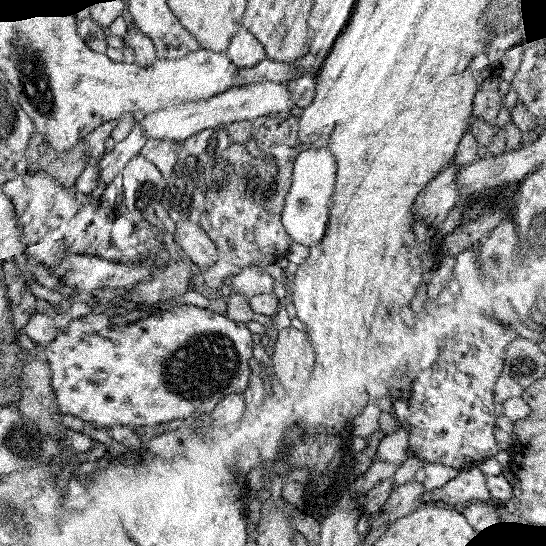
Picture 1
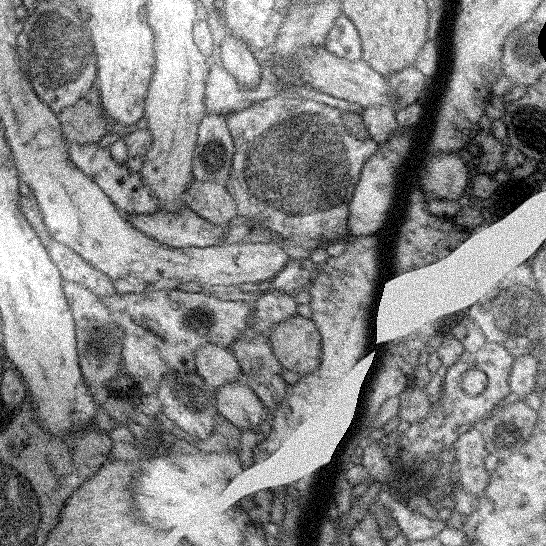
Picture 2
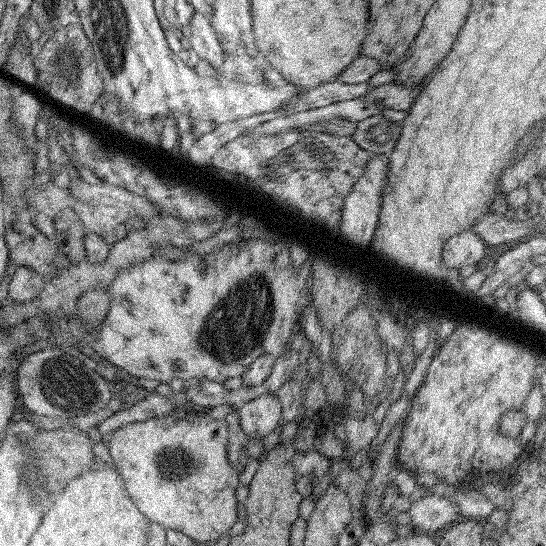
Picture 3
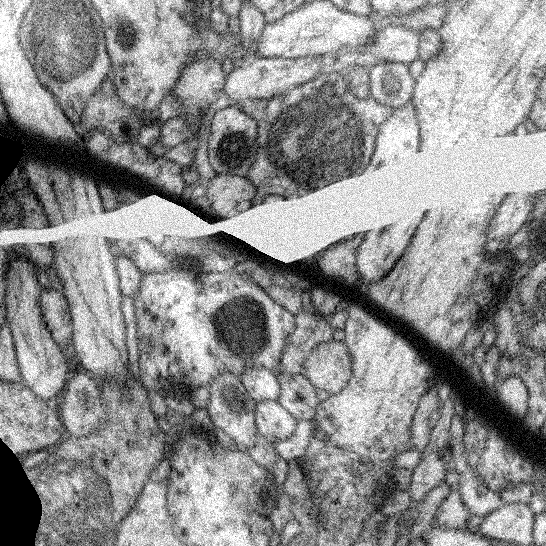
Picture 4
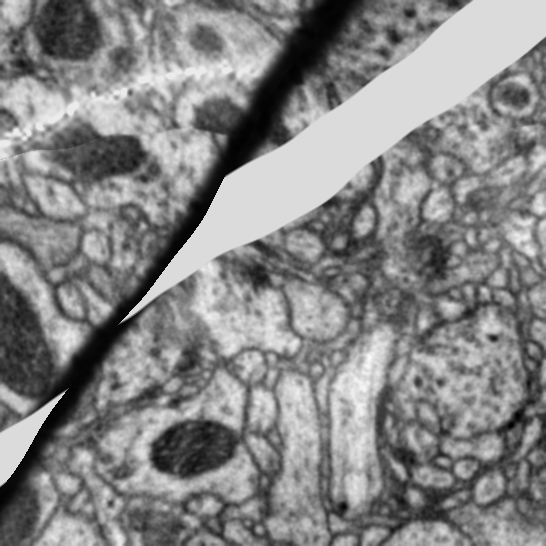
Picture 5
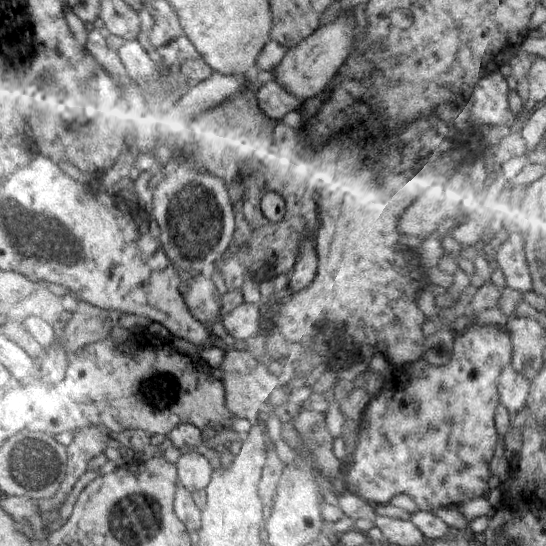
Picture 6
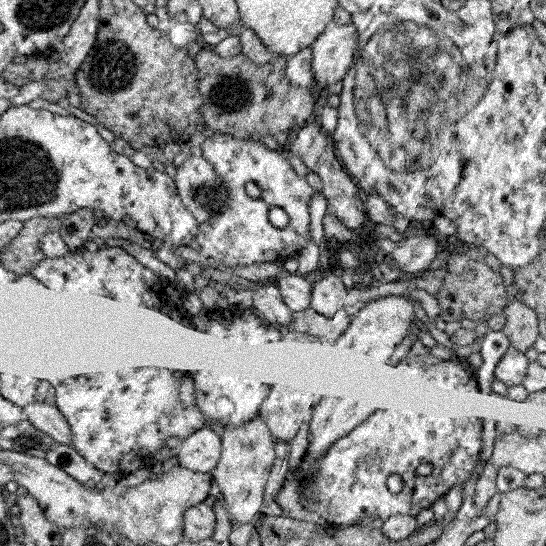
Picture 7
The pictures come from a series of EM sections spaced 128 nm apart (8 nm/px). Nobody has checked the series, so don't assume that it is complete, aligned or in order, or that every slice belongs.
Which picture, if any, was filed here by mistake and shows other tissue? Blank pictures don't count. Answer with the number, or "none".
none

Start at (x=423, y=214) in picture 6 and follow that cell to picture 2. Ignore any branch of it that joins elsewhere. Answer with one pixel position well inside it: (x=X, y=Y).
(x=446, y=178)

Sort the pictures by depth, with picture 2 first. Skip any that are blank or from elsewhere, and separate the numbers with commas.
2, 4, 1, 3, 6, 5, 7

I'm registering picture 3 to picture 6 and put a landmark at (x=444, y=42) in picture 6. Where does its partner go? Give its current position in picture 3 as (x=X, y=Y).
(x=545, y=33)

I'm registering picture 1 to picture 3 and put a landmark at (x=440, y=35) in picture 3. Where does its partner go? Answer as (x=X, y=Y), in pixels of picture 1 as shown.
(x=323, y=37)

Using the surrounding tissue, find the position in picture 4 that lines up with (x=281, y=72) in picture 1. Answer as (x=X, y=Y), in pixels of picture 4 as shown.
(x=391, y=18)

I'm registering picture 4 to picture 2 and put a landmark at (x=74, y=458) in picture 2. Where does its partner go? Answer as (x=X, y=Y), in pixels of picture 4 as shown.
(x=139, y=458)

